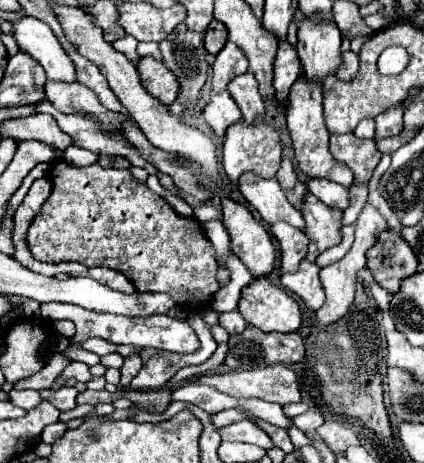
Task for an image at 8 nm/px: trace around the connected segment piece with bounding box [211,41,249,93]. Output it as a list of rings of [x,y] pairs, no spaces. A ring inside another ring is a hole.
[[[227,41],[225,47],[217,53],[217,57],[215,57],[213,65],[211,65],[213,67],[213,73],[211,73],[213,91],[219,93],[221,89],[225,89],[227,83],[233,77],[247,71],[247,65],[249,65],[249,61],[247,61],[245,53],[233,41]]]

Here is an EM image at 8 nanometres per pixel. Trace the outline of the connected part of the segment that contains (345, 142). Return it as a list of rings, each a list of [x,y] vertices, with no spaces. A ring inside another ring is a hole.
[[[353,133],[331,135],[331,155],[353,171],[353,185],[367,183],[381,159],[373,141],[361,141]]]

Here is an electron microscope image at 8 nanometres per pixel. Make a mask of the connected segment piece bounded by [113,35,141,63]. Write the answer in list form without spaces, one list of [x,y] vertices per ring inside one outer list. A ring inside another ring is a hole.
[[[125,35],[125,37],[117,39],[117,41],[113,41],[113,47],[115,47],[117,51],[125,53],[131,63],[137,63],[137,61],[141,59],[139,53],[137,53],[137,39],[131,37],[131,35]]]

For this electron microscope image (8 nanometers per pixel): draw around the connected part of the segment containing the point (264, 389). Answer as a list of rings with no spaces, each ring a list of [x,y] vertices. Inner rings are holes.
[[[267,365],[251,371],[231,371],[225,375],[205,375],[199,383],[213,385],[221,393],[233,397],[257,397],[271,403],[299,403],[299,383],[293,369],[287,365]]]

